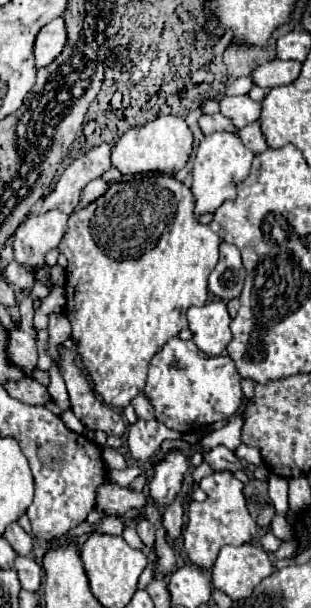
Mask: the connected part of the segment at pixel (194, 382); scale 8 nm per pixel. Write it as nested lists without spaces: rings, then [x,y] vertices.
[[[170,338],[164,348],[150,360],[144,394],[154,406],[154,416],[160,424],[176,432],[202,430],[218,420],[228,420],[242,406],[240,376],[230,356],[200,356],[192,340]]]

